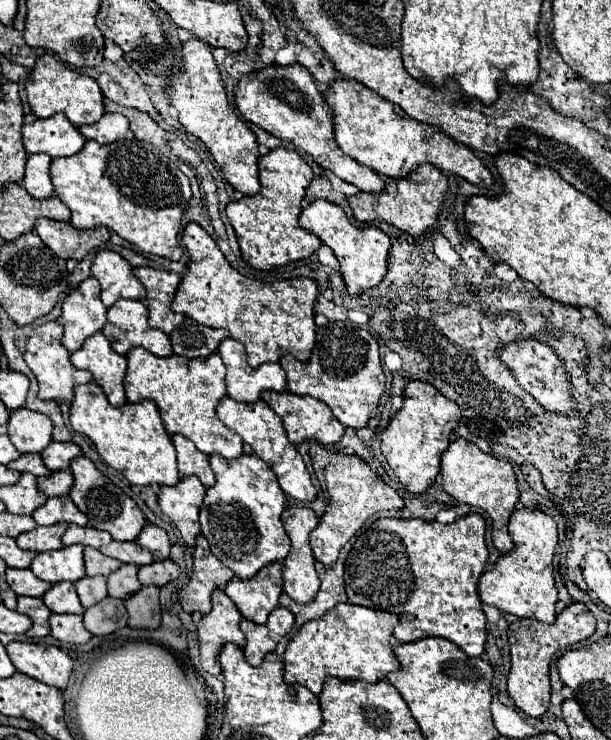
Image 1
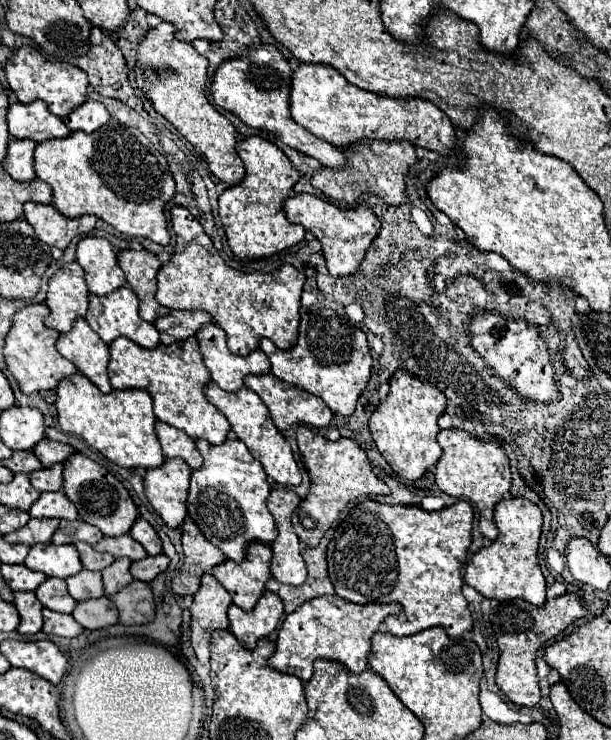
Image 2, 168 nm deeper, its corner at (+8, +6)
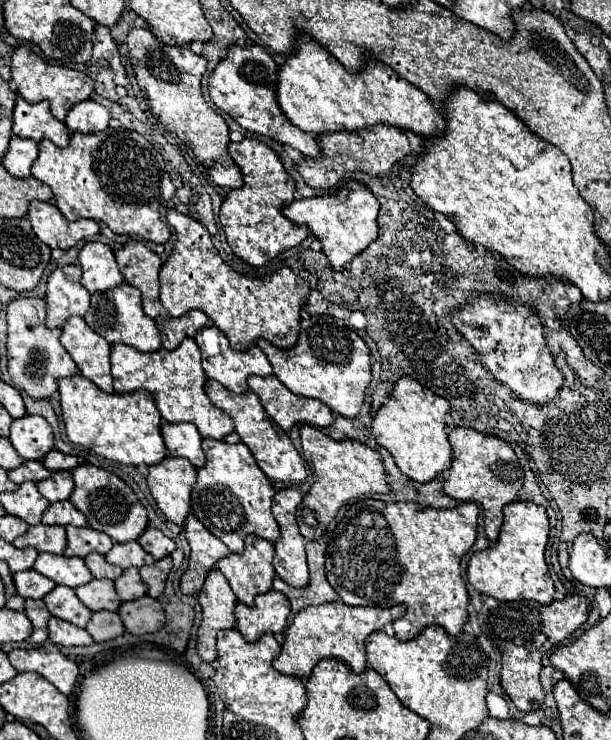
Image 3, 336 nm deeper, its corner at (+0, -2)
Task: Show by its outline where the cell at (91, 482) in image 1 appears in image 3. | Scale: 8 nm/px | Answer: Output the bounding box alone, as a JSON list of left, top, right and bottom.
[70,464,148,542]

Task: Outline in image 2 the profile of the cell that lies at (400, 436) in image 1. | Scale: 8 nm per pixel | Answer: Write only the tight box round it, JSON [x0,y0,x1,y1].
[370,370,446,480]

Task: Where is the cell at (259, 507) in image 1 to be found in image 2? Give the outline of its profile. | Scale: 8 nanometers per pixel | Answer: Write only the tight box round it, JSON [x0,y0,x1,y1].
[188,440,278,564]

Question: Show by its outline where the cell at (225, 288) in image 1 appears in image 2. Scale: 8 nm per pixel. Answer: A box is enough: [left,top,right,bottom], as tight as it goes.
[156,206,306,356]

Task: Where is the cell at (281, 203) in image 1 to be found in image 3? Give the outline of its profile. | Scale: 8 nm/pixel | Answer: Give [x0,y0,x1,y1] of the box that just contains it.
[220,138,308,266]

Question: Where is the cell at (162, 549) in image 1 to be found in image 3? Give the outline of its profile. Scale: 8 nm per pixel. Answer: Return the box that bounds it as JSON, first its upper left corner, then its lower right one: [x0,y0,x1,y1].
[138,526,176,560]

